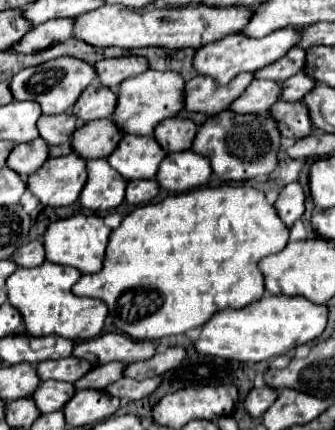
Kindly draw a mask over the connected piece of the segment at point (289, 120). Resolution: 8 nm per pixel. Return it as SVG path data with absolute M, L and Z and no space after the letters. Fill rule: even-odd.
M278 101L270 109L270 115L276 119L280 131L286 127L286 131L282 131L282 137L302 139L314 131L314 125L312 125L310 115L308 115L308 107L302 101L296 101L296 103Z

